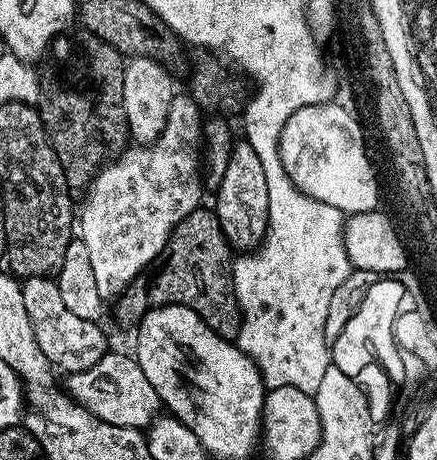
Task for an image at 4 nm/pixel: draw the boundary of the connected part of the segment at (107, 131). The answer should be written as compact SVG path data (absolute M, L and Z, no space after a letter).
M75 29L75 34L63 32L50 43L48 59L50 63L43 68L38 78L38 100L36 107L53 151L64 170L65 182L72 192L85 191L91 179L106 162L116 158L129 145L130 132L124 112L124 55L112 44L104 44L100 36L89 34L86 30Z

